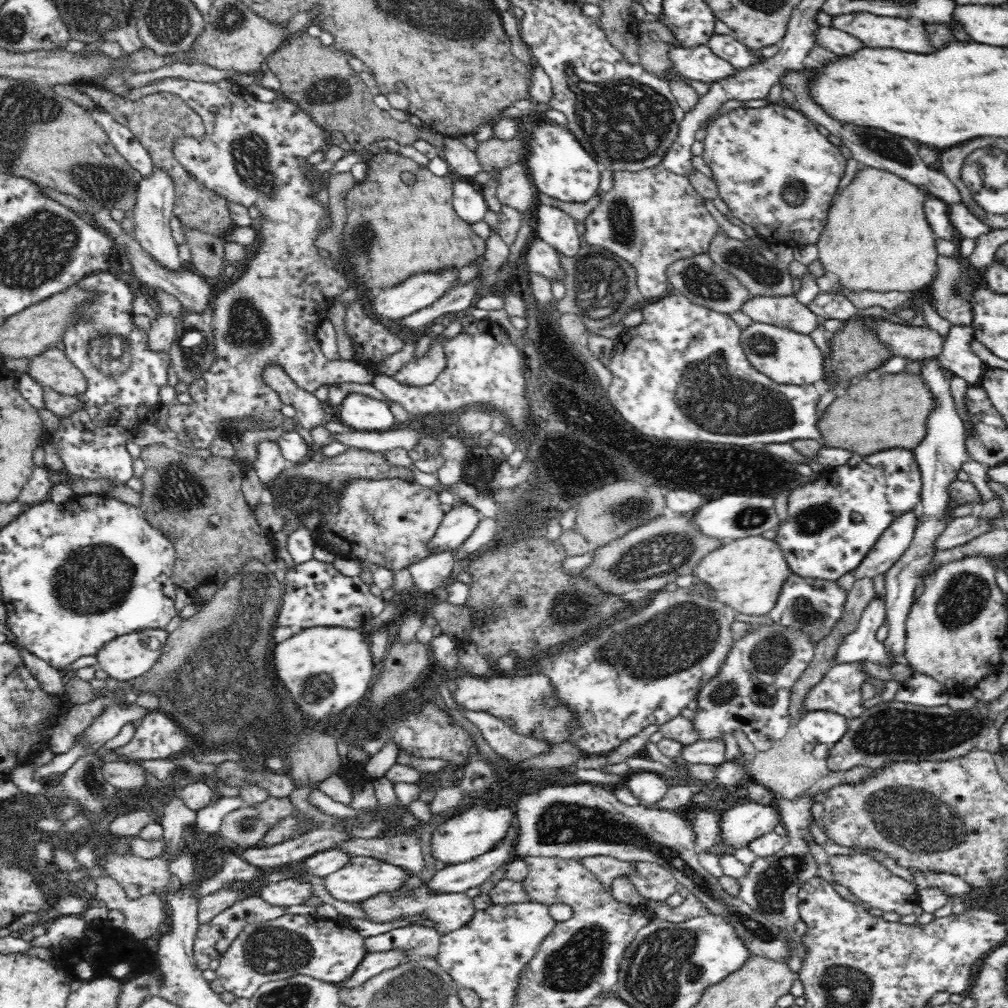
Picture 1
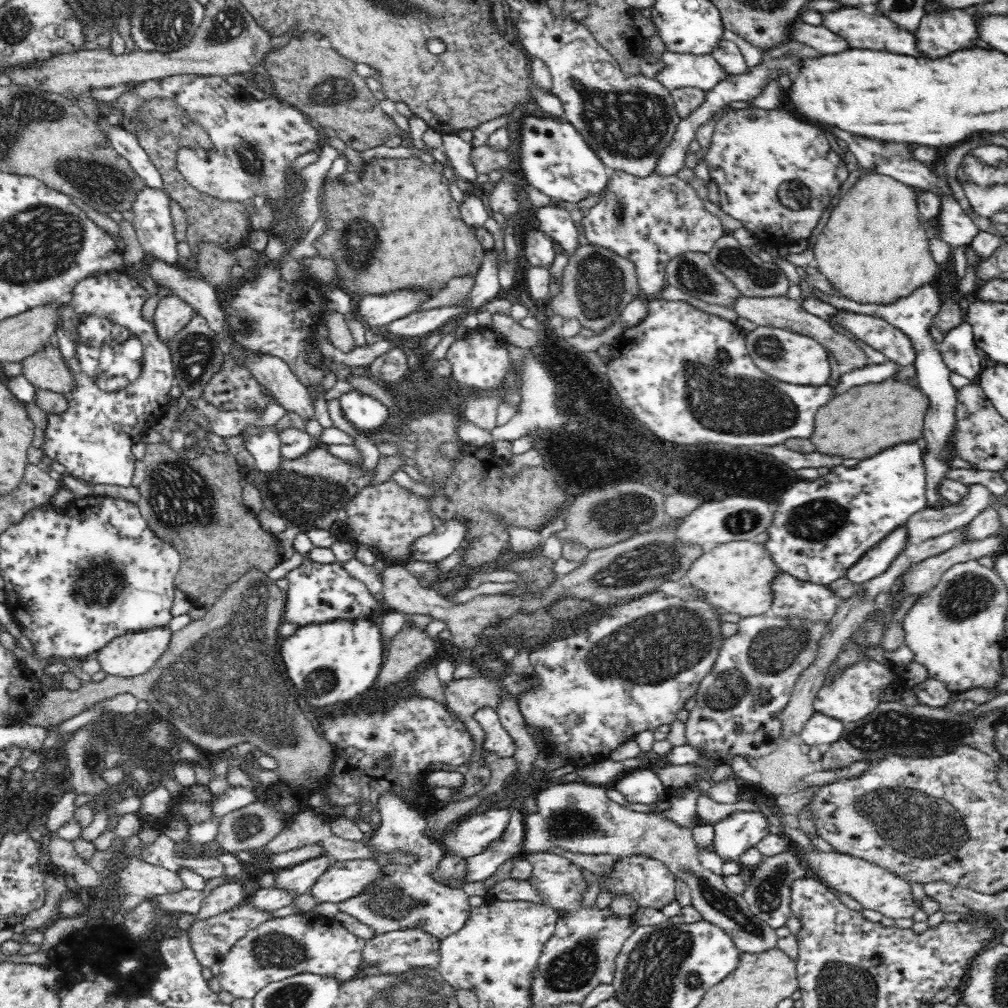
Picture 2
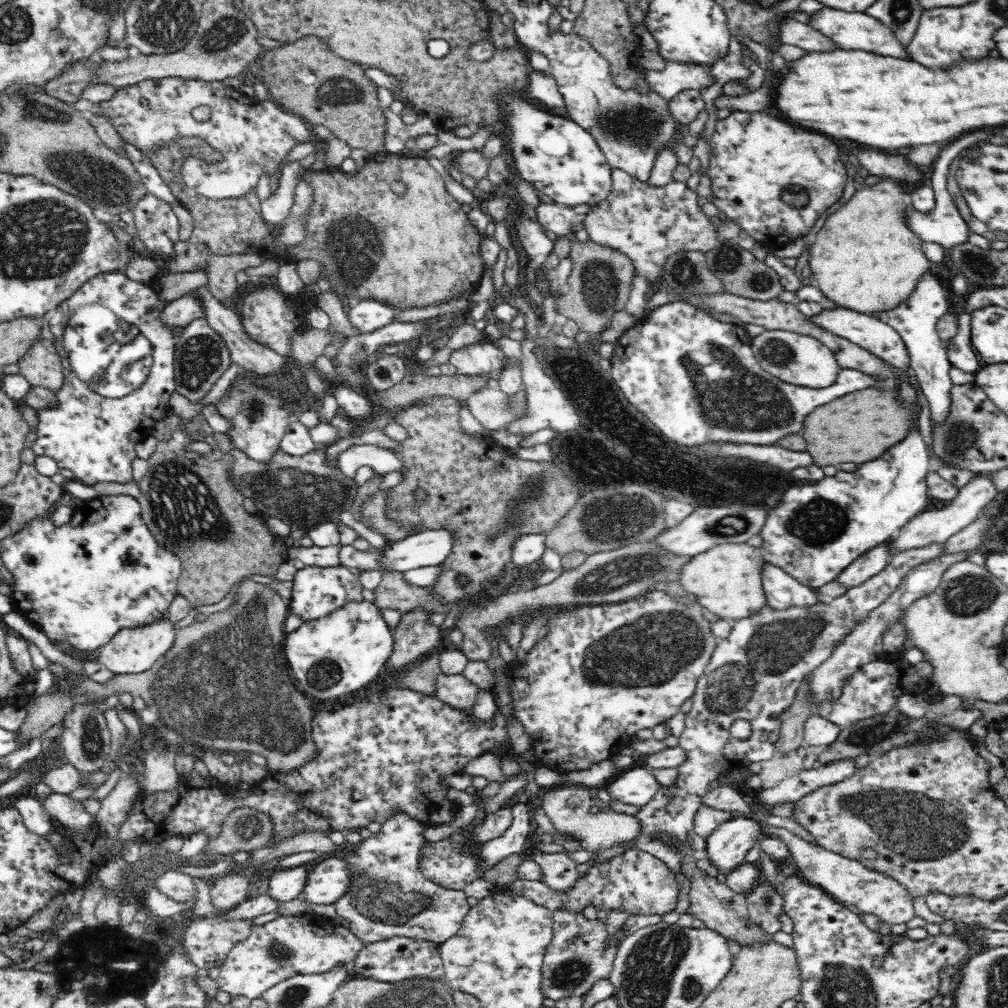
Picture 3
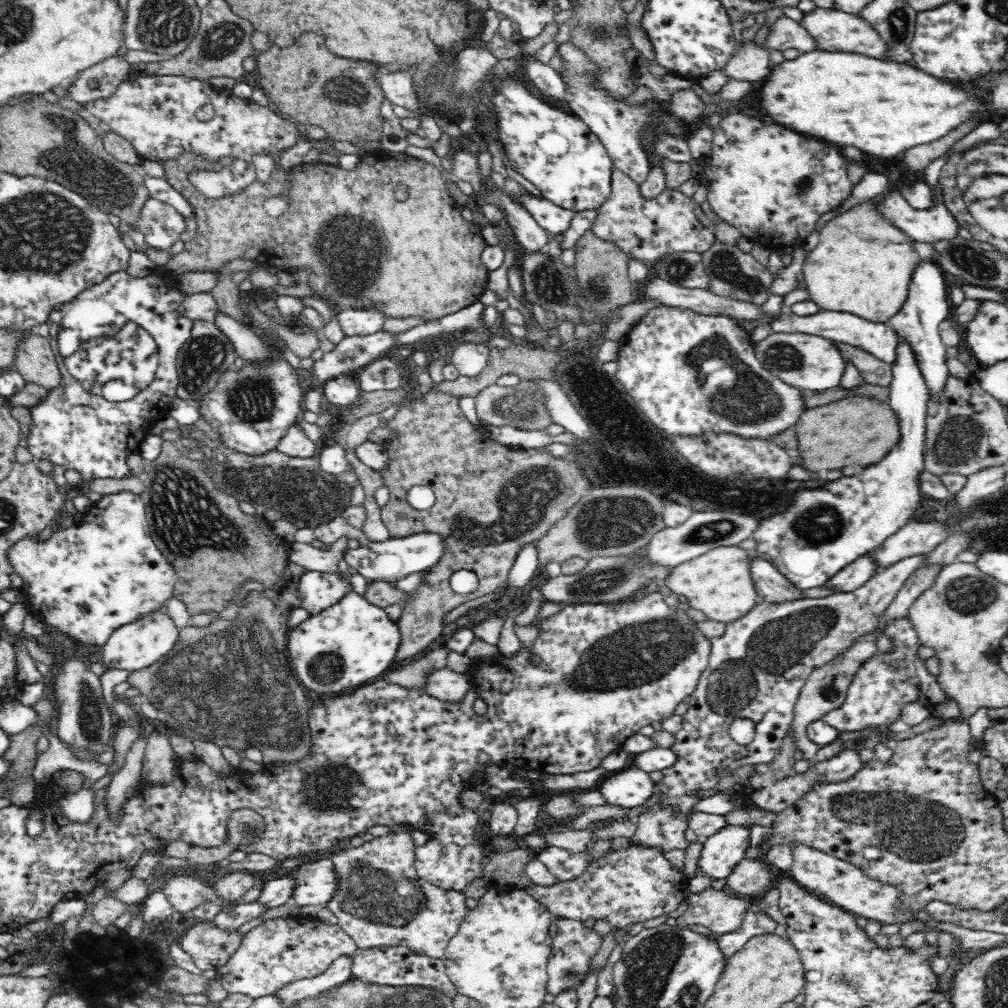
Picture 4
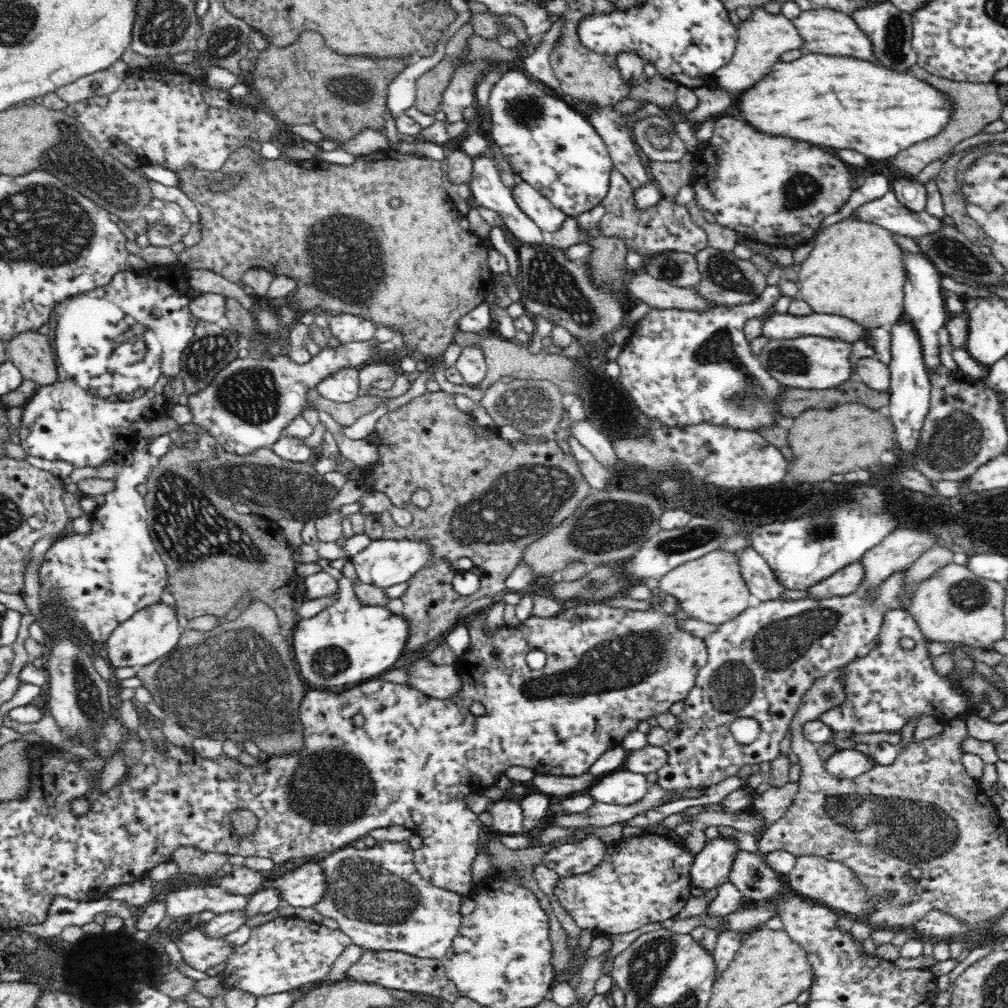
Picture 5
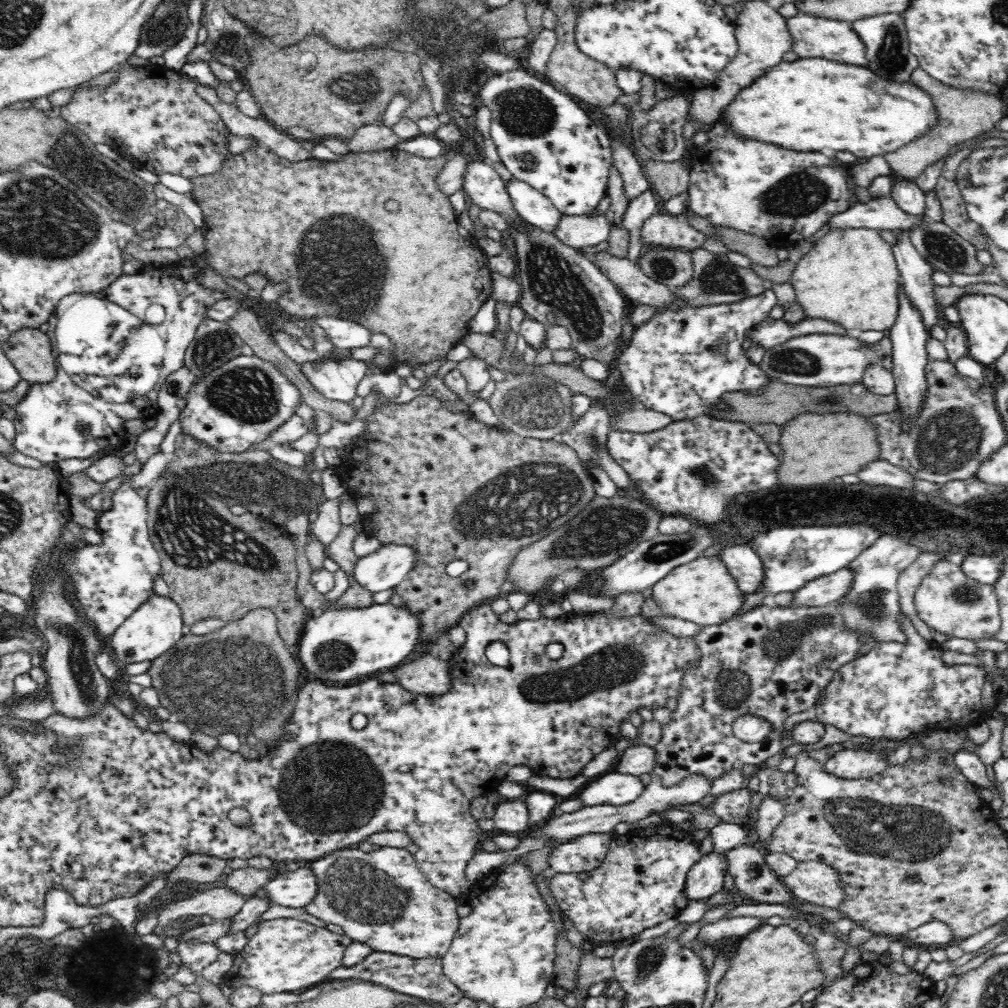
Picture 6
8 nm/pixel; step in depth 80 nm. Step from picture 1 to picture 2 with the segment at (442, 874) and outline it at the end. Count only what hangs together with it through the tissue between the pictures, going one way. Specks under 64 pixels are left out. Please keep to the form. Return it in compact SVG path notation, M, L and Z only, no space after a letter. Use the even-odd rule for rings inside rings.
M514 808L503 835L490 843L480 854L467 859L465 882L482 882L492 876L500 865L522 850L525 839L524 809Z

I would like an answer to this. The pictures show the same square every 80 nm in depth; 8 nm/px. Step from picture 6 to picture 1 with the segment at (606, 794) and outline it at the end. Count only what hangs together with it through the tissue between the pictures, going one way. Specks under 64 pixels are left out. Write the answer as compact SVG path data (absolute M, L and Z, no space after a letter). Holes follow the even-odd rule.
M632 771L626 776L625 786L639 801L648 804L660 802L670 787L661 774L646 771Z

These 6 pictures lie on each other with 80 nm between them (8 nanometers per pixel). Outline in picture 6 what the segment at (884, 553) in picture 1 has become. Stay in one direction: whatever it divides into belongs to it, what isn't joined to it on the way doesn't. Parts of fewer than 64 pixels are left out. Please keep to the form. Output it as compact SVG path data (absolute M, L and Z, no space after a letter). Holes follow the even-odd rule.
M846 567L833 574L820 576L792 592L790 607L817 607L833 604L848 592L852 582L852 572Z

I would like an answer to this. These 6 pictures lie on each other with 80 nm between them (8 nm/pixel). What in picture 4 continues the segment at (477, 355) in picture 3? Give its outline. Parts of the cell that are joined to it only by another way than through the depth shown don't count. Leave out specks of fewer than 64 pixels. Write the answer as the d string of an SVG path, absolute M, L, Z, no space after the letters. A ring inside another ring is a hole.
M476 342L459 343L453 350L452 364L460 375L478 376L488 362L488 345Z

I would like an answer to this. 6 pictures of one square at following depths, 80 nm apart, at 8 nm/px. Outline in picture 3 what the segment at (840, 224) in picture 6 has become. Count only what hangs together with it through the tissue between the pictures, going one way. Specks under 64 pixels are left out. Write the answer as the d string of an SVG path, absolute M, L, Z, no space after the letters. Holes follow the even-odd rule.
M978 130L978 132L970 132L970 134L966 134L966 136L962 136L960 140L956 140L954 144L950 144L950 146L946 146L944 150L941 150L940 156L933 164L934 172L930 176L930 185L932 187L932 191L934 192L934 208L930 212L920 212L915 209L912 212L907 212L904 214L904 223L906 223L906 227L912 231L921 242L936 242L940 244L943 248L950 248L950 246L956 246L956 244L964 244L964 242L968 242L968 234L970 234L971 230L968 228L966 221L960 215L960 211L956 209L954 206L954 201L952 201L952 197L950 197L950 193L947 191L947 182L946 176L949 172L950 164L952 160L964 150L971 149L973 146L970 144L974 144L974 142L980 142L982 140L982 144L986 142L990 138L990 134L988 132L984 132L984 130Z

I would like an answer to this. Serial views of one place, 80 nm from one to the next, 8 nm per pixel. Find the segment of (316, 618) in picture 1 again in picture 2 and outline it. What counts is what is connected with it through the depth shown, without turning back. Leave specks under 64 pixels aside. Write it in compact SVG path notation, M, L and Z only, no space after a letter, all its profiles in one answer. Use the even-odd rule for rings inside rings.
M305 558L302 564L289 572L285 578L288 579L290 585L286 594L284 622L294 622L299 627L306 624L330 622L336 618L354 620L362 614L369 614L372 618L378 619L384 610L366 586L351 576L339 562L318 564Z

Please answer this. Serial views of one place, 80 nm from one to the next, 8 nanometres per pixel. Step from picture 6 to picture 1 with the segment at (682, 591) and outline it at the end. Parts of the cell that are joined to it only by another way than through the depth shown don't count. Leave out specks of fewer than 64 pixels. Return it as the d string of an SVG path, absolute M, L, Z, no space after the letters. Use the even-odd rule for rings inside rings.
M762 536L727 541L701 558L692 576L715 592L720 604L748 616L768 616L774 608L780 587L793 573L787 568L779 545Z

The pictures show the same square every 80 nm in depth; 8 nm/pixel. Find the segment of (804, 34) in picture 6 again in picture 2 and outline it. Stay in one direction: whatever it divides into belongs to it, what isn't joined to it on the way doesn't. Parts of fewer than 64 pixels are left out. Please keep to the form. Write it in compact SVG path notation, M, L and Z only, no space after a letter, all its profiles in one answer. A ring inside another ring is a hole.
M844 7L839 10L830 10L830 12L820 13L822 23L827 30L834 32L848 44L849 49L870 49L884 50L884 52L896 52L896 54L906 54L906 56L918 56L916 50L916 38L899 26L891 22L888 18L877 15L870 9L860 7Z

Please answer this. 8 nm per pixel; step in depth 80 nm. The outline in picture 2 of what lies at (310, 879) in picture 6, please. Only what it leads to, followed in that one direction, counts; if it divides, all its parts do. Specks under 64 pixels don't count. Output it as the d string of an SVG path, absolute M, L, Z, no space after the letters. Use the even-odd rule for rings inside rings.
M334 858L310 886L316 902L344 902L358 896L380 878L380 865L372 859L343 860Z

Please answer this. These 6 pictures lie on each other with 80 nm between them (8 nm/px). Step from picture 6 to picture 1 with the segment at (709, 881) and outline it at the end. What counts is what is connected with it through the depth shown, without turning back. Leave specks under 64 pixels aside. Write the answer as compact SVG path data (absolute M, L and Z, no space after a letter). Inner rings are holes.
M753 801L740 803L720 815L718 820L719 841L722 841L724 847L732 849L732 854L734 854L736 849L747 847L747 844L755 841L756 838L772 832L779 823L782 823L780 815L771 805Z

